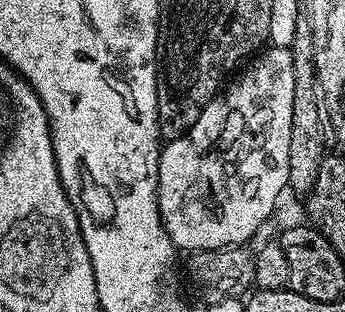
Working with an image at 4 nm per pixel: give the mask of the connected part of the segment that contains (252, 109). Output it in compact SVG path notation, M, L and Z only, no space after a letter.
M266 46L245 69L199 113L199 121L191 125L188 135L170 139L162 146L157 204L165 232L182 252L218 251L220 247L248 244L259 225L274 218L277 198L286 194L289 186L287 149L291 149L291 105L295 101L293 52L288 47Z

